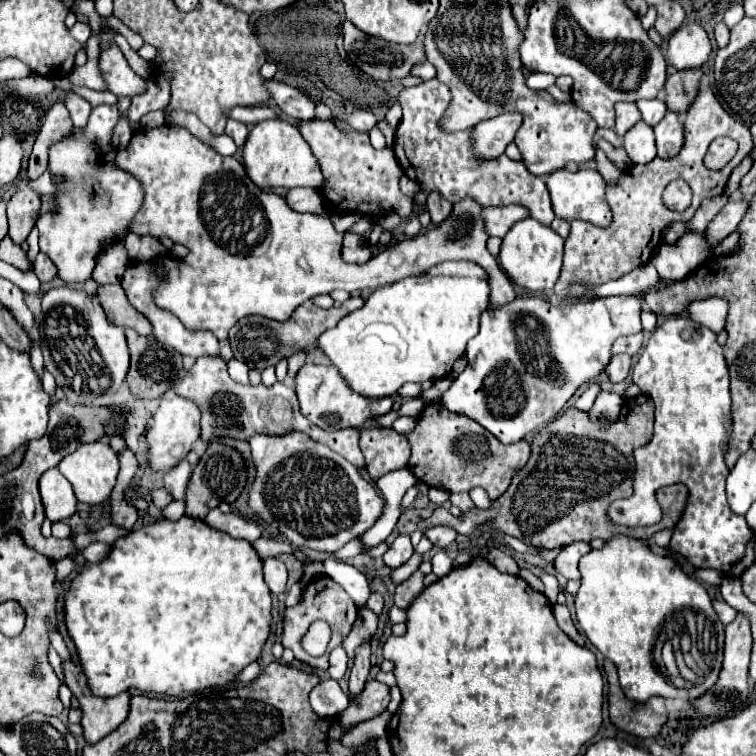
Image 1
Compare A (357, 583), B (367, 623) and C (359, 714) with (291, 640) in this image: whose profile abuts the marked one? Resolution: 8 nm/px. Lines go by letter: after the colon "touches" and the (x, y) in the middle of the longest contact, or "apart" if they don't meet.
A: touches (343, 588)
B: touches (352, 625)
C: apart

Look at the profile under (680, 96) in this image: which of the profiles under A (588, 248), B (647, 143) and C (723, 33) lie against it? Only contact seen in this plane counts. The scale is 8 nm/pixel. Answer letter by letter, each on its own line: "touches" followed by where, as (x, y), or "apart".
A: touches (693, 101)
B: apart
C: apart

